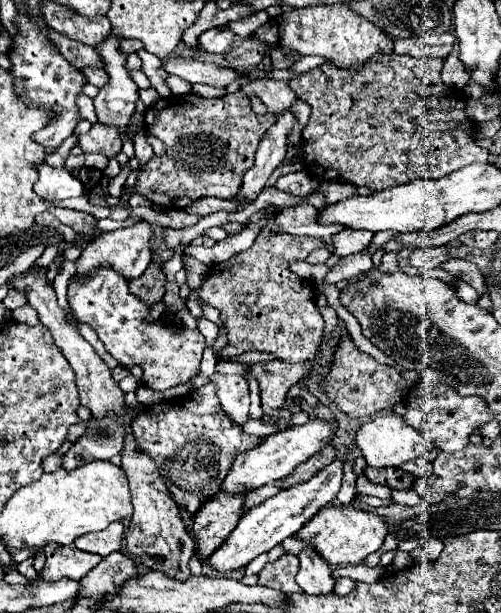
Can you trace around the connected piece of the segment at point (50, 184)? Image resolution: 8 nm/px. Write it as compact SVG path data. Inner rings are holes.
M40 163L40 165L34 165L34 169L38 171L38 181L34 185L34 191L42 199L56 201L56 199L78 197L84 193L82 183L64 167L56 169L56 167L50 167L48 163Z

